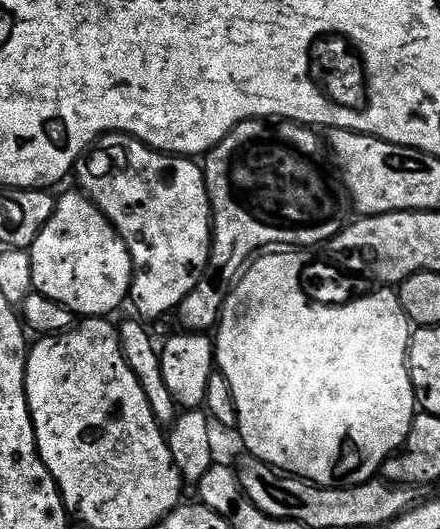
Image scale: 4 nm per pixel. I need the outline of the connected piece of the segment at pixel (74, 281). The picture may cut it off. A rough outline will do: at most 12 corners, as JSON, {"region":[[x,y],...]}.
{"region":[[74,189],[28,248],[33,291],[77,317],[128,300],[133,262]]}

